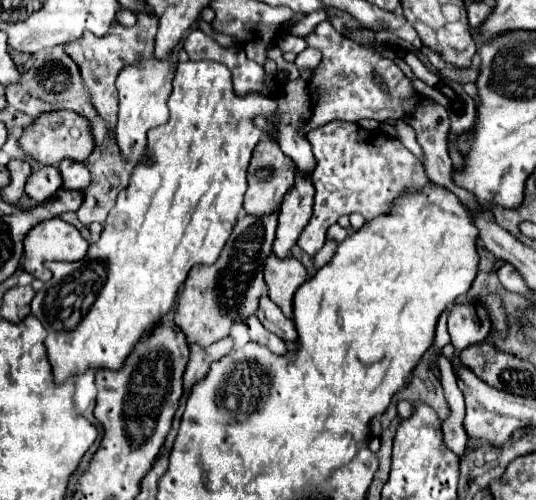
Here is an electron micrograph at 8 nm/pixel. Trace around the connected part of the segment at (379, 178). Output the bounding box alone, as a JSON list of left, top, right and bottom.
[298,120,432,256]

